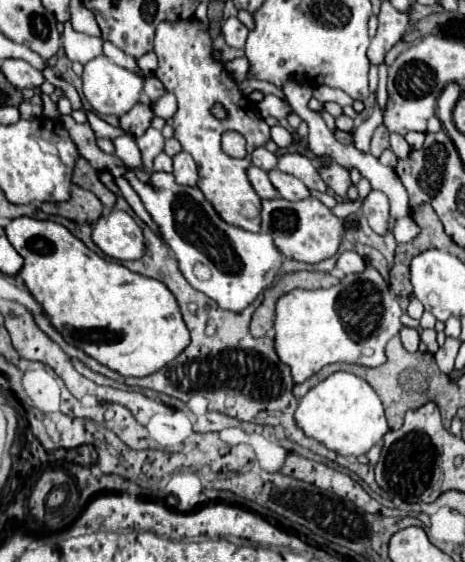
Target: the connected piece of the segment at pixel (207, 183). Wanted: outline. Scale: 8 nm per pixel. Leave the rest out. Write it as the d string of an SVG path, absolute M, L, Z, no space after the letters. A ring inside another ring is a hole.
M190 18L190 20L176 20L176 22L160 22L156 28L156 40L154 40L154 52L158 56L158 70L156 70L156 78L164 84L164 88L168 92L172 92L178 98L178 112L174 116L174 138L182 144L182 150L188 152L196 166L198 166L198 188L204 192L204 196L208 198L208 202L212 202L212 206L216 208L216 212L234 226L240 226L244 230L250 232L258 232L260 230L260 212L262 212L262 200L260 196L254 192L246 170L252 166L252 158L246 156L244 160L238 158L228 158L228 154L222 152L220 148L220 136L224 130L236 130L240 134L244 134L246 138L246 146L248 152L252 152L258 146L264 146L270 140L270 126L258 116L256 108L250 106L248 98L238 90L236 82L230 78L230 74L224 70L224 66L220 64L220 60L214 58L214 48L212 48L212 40L208 36L208 26L204 22L200 22L198 18ZM214 104L222 104L226 110L226 118L216 118L212 114L212 106Z

